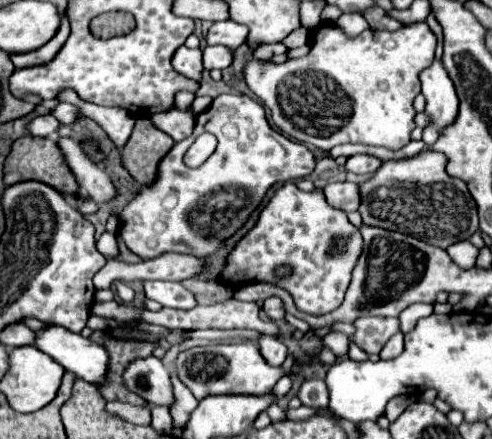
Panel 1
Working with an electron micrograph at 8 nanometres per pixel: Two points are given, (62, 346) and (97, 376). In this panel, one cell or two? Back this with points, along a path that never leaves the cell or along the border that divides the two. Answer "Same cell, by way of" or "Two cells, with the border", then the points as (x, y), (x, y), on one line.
Same cell, by way of (83, 357)

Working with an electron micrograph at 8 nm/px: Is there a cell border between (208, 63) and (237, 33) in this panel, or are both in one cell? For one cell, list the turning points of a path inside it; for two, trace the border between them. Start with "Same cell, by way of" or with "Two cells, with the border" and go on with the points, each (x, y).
Two cells, with the border (208, 46), (224, 45), (225, 47), (234, 50)

